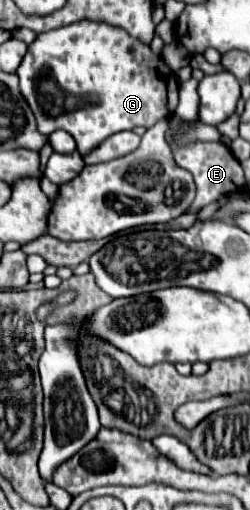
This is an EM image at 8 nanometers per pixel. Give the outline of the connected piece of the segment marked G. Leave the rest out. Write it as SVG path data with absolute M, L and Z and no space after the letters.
M78 21L38 35L16 73L20 77L22 95L34 109L38 131L44 135L50 135L56 129L68 131L74 137L80 155L86 155L114 133L130 131L134 127L150 129L154 121L172 117L178 105L178 77L164 59L156 55L148 43L138 41L124 29L98 21Z

